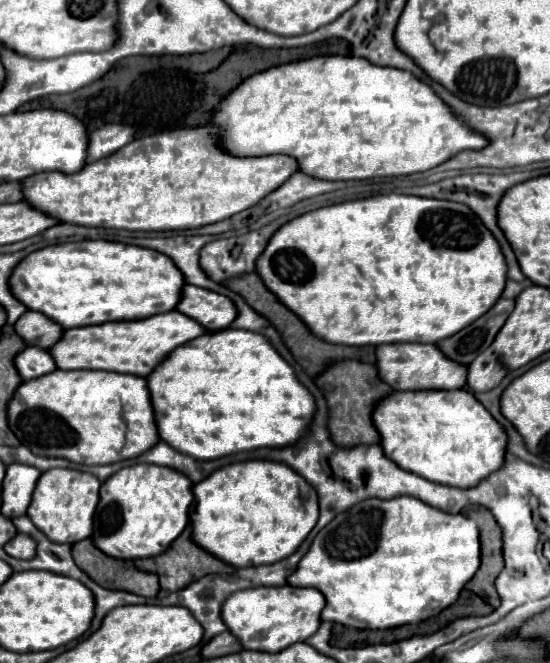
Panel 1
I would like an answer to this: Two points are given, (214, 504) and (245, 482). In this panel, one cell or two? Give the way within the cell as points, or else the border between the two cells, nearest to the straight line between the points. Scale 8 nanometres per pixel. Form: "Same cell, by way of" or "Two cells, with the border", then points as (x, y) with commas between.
Same cell, by way of (224, 505)

